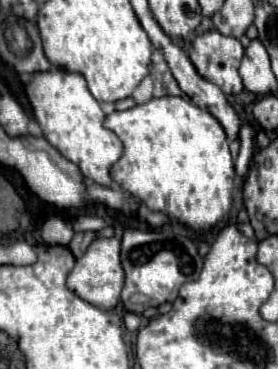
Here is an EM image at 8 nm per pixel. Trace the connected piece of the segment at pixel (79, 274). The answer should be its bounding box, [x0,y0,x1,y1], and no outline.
[66,236,124,310]

